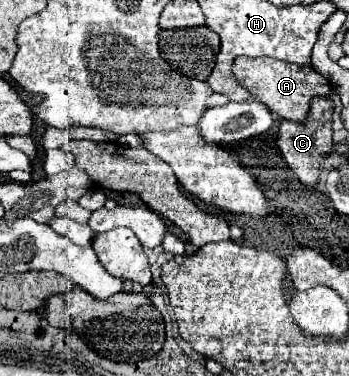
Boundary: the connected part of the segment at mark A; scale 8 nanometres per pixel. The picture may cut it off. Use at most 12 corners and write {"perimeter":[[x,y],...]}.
{"perimeter":[[237,57],[231,71],[275,115],[305,121],[331,83],[315,69]]}

